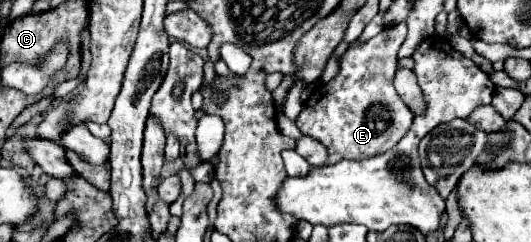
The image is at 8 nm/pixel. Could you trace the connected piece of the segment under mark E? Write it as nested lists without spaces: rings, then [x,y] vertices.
[[[398,23],[398,25],[390,25],[384,27],[384,31],[376,37],[372,37],[370,41],[358,45],[350,45],[350,49],[342,55],[342,71],[338,73],[338,77],[334,81],[330,81],[328,85],[320,85],[318,91],[314,91],[310,95],[310,99],[304,103],[296,125],[298,129],[320,141],[326,149],[328,149],[328,159],[324,165],[334,165],[342,159],[368,159],[368,157],[376,157],[382,155],[386,151],[390,151],[410,129],[412,125],[412,113],[410,109],[402,103],[402,99],[398,99],[398,93],[394,91],[394,75],[396,75],[396,53],[400,49],[400,45],[406,39],[406,23]]]

